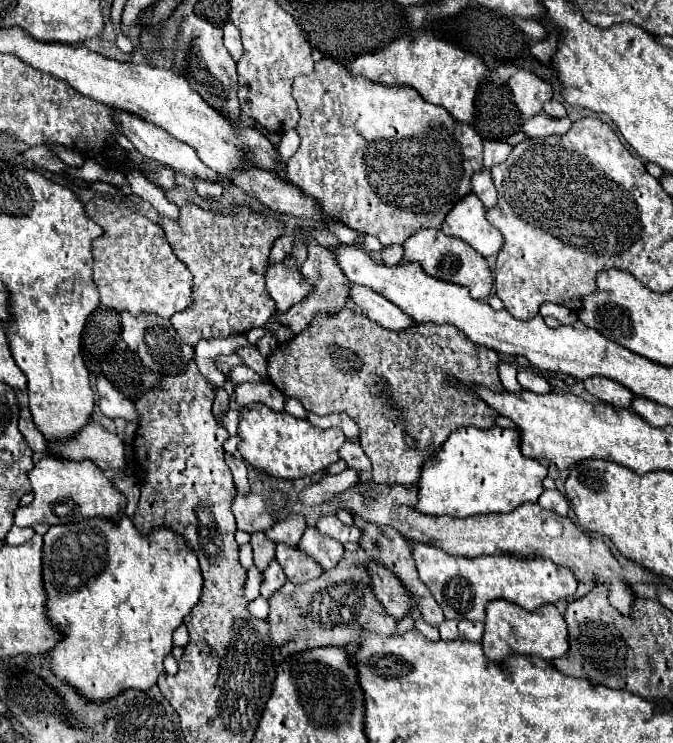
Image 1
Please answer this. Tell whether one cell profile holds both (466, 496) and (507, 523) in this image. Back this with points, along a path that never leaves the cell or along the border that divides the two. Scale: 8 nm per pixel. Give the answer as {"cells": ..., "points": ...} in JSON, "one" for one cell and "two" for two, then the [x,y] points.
{"cells":"two","points":[[417,485],[416,510],[419,510],[422,514],[469,518],[470,516],[484,514],[507,514],[524,504],[524,502],[537,503]]}

